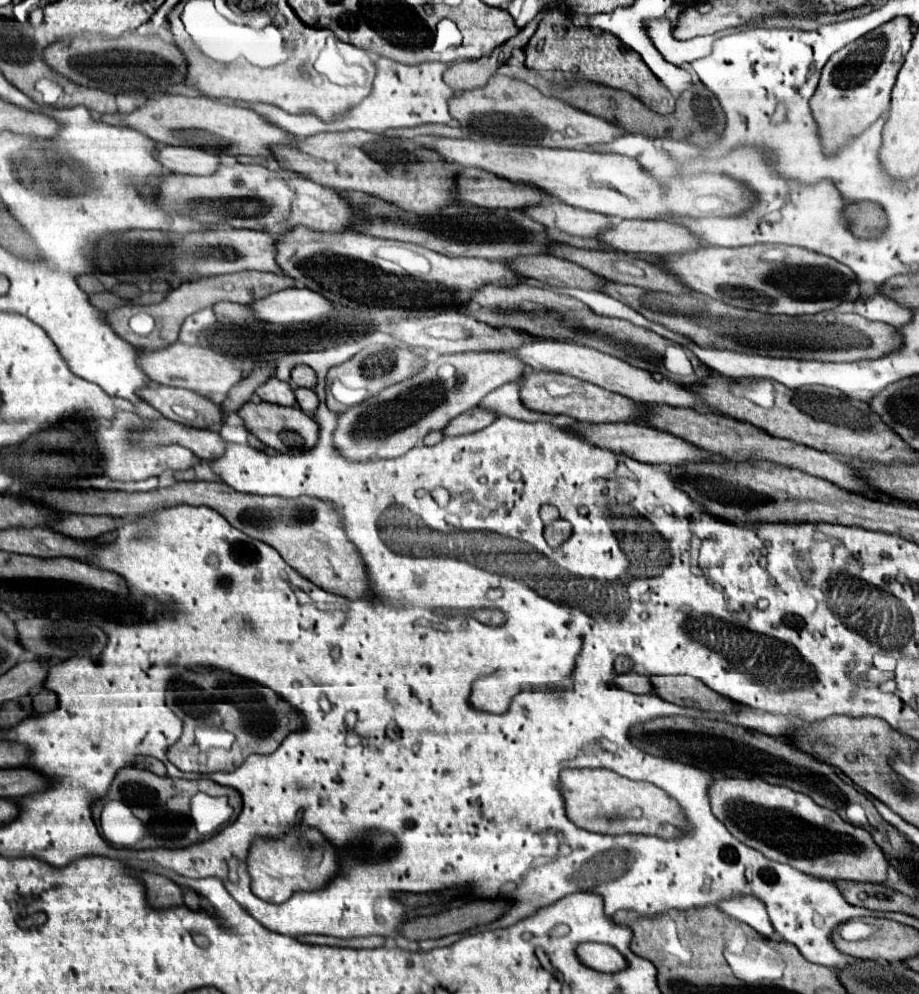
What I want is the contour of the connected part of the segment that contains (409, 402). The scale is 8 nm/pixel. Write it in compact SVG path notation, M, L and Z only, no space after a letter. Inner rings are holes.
M465 352L445 356L445 362L457 368L457 388L445 388L437 378L433 364L419 370L415 376L381 390L377 396L349 408L339 416L335 430L335 448L349 460L397 458L419 444L429 432L443 430L449 420L461 412L475 408L481 398L505 382L517 382L525 374L525 364L505 352Z

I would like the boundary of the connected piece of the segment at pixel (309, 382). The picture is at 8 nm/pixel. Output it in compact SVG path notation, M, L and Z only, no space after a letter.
M295 366L293 372L291 372L291 382L299 388L311 388L315 390L315 384L317 384L317 376L315 372L309 368L309 366Z

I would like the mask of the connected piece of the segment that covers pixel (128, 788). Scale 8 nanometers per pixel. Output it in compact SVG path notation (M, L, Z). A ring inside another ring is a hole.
M123 768L115 774L115 780L111 782L107 794L99 800L93 802L91 810L93 810L93 818L99 820L101 816L101 808L105 806L105 802L111 800L121 800L123 804L127 804L129 808L133 808L133 814L143 820L149 822L145 824L149 828L149 836L153 840L145 840L145 848L185 848L189 846L189 800L193 794L197 792L207 792L211 796L227 796L231 800L231 806L235 808L235 812L241 812L243 806L243 798L235 788L227 788L221 786L209 778L199 778L199 780L183 780L183 778L169 778L169 776L157 776L149 770L137 770L133 768Z

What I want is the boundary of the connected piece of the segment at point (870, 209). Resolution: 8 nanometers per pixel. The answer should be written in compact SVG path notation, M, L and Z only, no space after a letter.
M871 202L849 204L845 214L849 218L851 232L859 238L871 238L871 236L879 234L887 224L887 220L883 216L883 208L879 208L879 204L871 204Z

